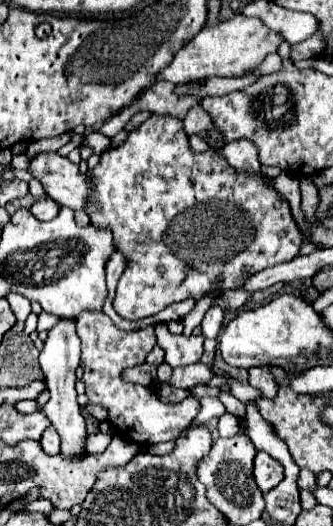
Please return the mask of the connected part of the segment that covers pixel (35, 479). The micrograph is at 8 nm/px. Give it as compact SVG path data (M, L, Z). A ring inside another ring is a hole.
M113 436L111 444L107 446L107 450L103 454L87 454L79 460L71 460L71 458L63 458L63 456L49 456L39 448L39 442L25 442L23 446L23 464L25 464L25 478L27 484L33 486L41 486L43 492L41 496L47 498L55 508L65 508L71 510L71 506L81 504L83 498L87 496L87 492L91 490L91 486L95 486L95 478L99 478L99 474L107 468L113 466L125 466L135 454L137 454L139 444L121 438L121 436Z

